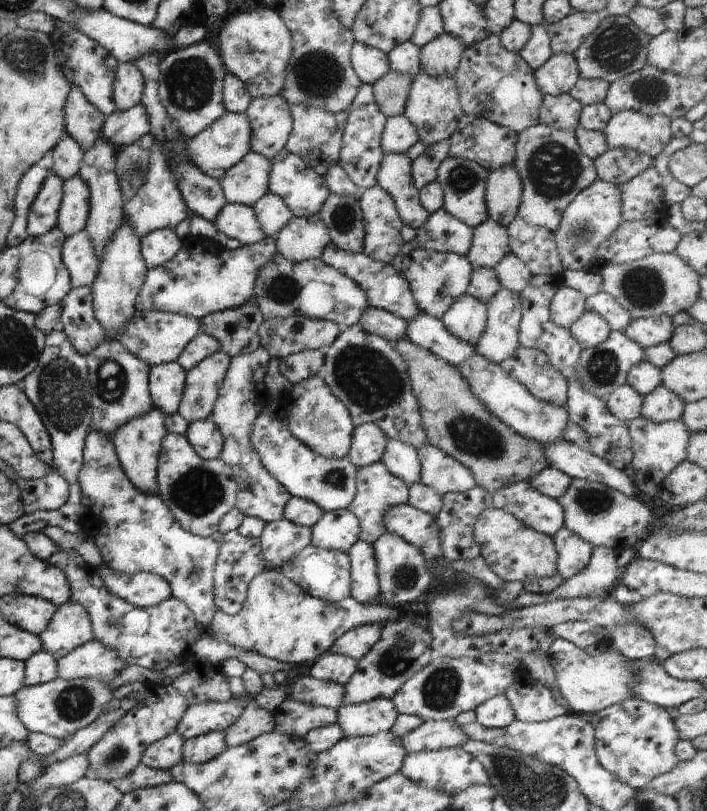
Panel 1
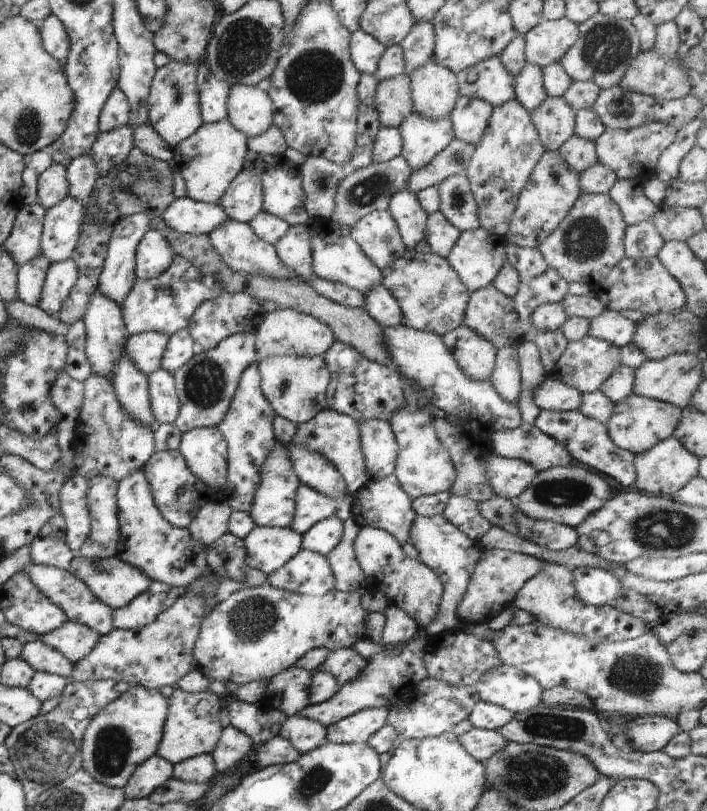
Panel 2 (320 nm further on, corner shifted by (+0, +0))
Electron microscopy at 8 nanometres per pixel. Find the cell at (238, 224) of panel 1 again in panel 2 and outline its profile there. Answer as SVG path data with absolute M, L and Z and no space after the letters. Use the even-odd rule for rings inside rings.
M175 197L160 214L170 229L190 235L206 235L228 218L217 204L195 202L187 197Z

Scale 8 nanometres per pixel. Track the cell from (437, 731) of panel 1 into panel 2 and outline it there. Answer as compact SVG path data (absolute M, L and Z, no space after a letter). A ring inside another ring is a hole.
M475 727L464 734L457 735L456 739L471 755L471 758L480 763L500 751L507 742L497 731L476 729Z

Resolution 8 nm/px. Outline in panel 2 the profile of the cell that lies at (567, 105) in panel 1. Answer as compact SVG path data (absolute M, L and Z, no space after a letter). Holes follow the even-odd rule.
M546 97L528 114L545 151L557 151L574 134L574 110L562 97Z

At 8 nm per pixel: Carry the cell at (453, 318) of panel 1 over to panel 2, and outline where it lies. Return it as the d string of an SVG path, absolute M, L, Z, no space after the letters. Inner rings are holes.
M462 324L440 336L459 370L471 380L489 381L496 350L484 338Z

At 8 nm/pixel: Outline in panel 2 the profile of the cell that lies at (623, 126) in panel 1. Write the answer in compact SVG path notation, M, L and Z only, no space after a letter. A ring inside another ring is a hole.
M657 121L630 129L605 129L593 141L596 162L609 168L616 180L649 179L659 154L673 142L675 133L676 130L672 126Z

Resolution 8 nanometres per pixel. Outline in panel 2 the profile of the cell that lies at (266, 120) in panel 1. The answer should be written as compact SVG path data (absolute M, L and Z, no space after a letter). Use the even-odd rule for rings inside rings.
M231 85L226 119L246 137L265 132L272 124L273 107L262 86Z

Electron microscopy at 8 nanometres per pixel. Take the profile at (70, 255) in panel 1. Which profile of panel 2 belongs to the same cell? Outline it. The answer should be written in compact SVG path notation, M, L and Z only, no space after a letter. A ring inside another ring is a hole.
M71 258L66 261L53 263L46 272L40 299L36 304L45 314L54 315L67 298L71 290L78 270Z

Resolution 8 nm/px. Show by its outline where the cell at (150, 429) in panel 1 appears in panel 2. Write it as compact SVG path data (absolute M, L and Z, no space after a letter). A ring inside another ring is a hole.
M142 470L132 472L118 482L116 507L120 537L116 542L115 557L138 568L151 581L177 588L187 589L203 574L207 566L205 555L208 547L190 538L186 528L174 527L159 514Z

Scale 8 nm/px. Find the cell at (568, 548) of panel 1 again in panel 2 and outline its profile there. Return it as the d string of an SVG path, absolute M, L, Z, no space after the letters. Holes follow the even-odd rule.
M577 567L570 571L570 573L573 575L573 584L576 595L579 597L579 600L583 601L583 604L593 605L596 607L609 606L617 609L615 608L616 603L624 596L624 594L622 588L620 587L620 582L616 578L613 578L611 573L595 567Z

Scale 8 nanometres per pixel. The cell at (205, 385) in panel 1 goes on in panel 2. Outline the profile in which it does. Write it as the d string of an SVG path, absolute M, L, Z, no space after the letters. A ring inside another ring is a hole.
M254 332L229 335L212 349L195 352L172 374L178 400L177 418L172 424L181 434L199 427L217 427L226 415L239 377L255 360Z

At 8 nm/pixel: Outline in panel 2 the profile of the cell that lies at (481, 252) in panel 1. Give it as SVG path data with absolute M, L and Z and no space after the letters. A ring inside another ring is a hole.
M479 226L476 229L460 231L455 244L452 244L444 259L470 294L492 284L495 275L506 262L503 247L503 238L492 235Z

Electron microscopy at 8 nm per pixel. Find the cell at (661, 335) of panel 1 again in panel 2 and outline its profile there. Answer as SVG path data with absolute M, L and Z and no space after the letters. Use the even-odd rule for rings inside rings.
M603 309L595 318L589 319L587 335L604 340L618 348L632 342L636 324L621 316L618 311Z

